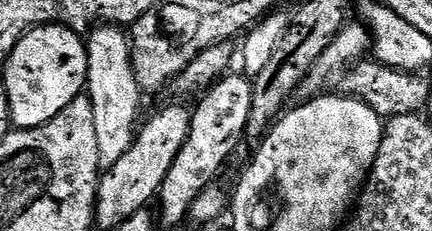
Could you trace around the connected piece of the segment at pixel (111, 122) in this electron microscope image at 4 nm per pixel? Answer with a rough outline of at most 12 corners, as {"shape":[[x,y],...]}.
{"shape":[[119,26],[87,36],[101,168],[130,149],[142,92]]}

